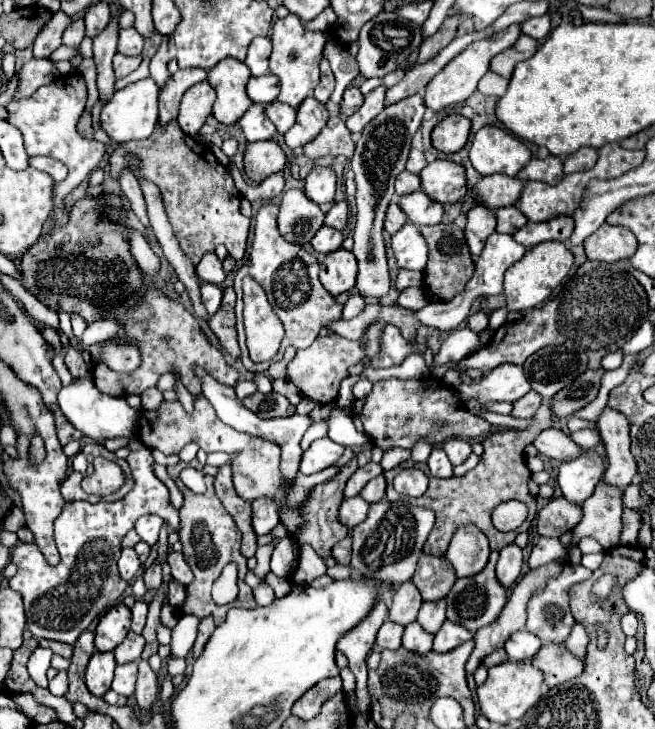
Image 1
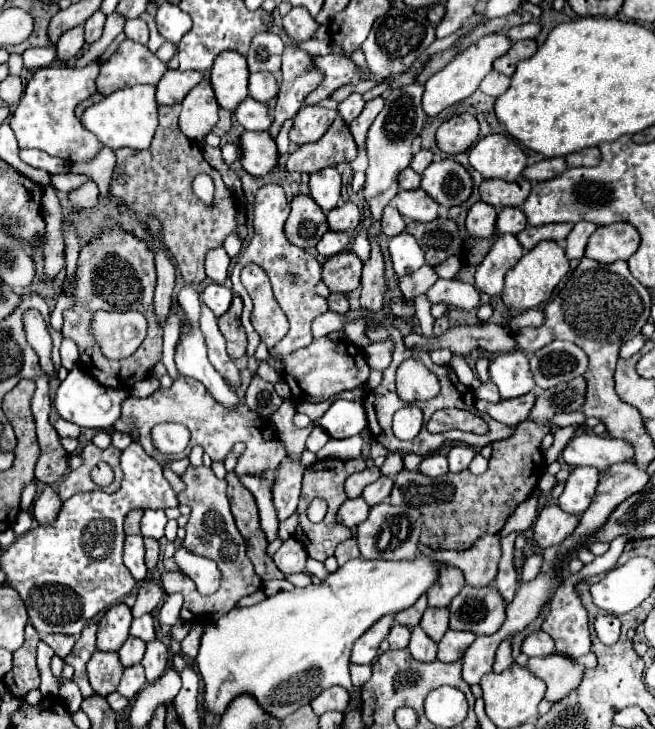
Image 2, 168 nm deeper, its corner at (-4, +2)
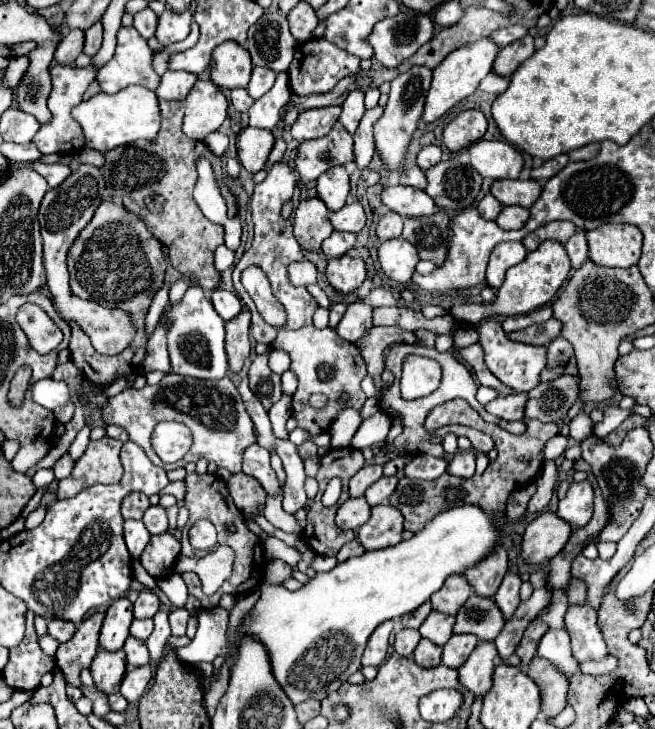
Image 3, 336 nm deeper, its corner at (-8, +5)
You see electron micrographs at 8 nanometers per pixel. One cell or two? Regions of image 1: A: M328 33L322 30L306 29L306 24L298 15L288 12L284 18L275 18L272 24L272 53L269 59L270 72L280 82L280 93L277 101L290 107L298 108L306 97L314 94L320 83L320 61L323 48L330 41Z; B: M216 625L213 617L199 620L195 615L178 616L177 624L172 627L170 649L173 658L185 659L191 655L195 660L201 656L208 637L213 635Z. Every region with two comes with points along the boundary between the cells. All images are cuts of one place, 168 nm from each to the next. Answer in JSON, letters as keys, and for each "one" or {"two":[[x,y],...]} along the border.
{"A":"one","B":{"two":[[200,620],[197,626],[195,642],[189,654]]}}

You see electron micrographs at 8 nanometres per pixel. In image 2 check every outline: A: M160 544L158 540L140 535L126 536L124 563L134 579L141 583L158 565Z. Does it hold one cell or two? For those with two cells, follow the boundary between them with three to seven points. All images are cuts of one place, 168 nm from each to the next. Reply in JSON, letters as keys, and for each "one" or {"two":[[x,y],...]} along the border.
{"A":{"two":[[144,538],[144,563],[148,571]]}}

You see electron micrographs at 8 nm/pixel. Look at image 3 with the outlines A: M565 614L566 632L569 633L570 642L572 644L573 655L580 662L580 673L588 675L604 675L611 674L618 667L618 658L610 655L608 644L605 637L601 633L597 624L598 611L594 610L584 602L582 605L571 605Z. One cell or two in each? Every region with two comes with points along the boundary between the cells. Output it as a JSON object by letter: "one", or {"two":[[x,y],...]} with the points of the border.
{"A":{"two":[[609,655],[602,659],[586,660],[580,663]]}}

